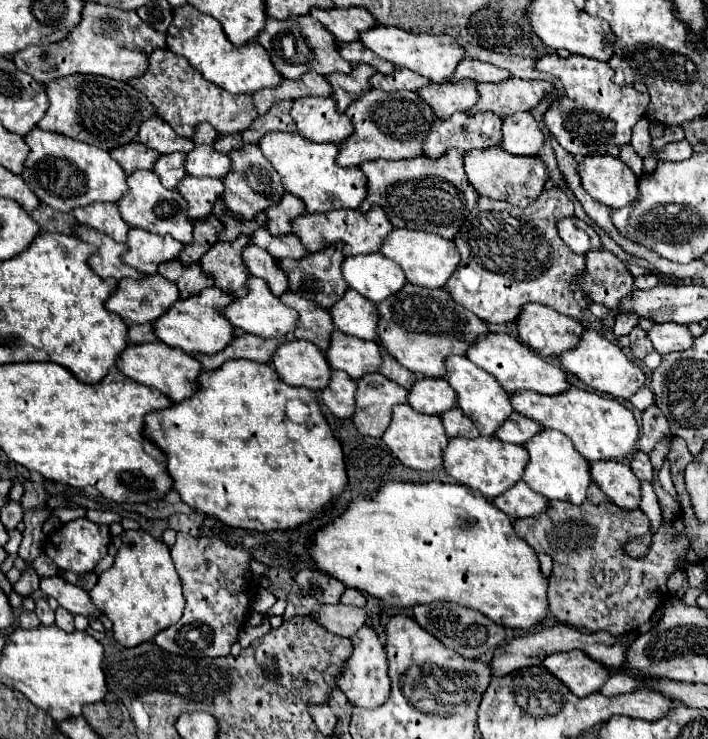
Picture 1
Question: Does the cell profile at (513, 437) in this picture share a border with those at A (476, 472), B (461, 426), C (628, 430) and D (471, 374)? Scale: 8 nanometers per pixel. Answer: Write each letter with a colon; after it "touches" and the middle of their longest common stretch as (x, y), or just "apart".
A: touches (507, 441)
B: apart
C: touches (531, 419)
D: touches (503, 423)

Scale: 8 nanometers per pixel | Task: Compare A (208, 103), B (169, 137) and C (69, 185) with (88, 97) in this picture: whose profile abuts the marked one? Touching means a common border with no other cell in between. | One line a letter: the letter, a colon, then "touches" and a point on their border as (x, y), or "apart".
A: touches (145, 95)
B: touches (142, 123)
C: touches (72, 138)

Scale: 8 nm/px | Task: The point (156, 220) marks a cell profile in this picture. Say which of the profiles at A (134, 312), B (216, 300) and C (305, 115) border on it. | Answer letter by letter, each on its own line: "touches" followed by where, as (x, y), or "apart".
A: apart
B: apart
C: apart

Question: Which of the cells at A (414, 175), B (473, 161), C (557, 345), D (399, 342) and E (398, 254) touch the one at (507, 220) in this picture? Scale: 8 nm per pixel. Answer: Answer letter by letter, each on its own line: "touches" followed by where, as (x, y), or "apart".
A: touches (467, 218)
B: touches (512, 203)
C: touches (549, 307)
D: touches (465, 307)
E: touches (459, 262)

